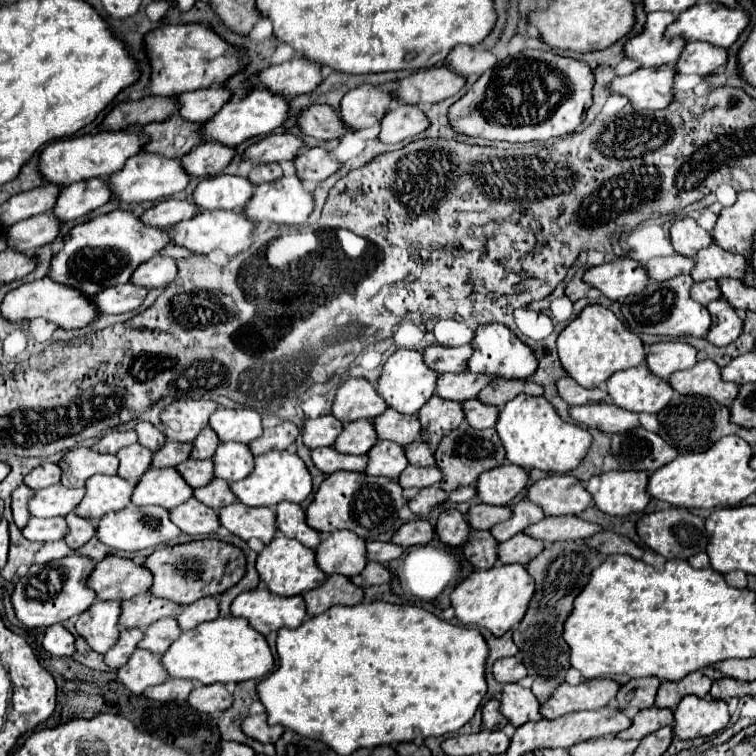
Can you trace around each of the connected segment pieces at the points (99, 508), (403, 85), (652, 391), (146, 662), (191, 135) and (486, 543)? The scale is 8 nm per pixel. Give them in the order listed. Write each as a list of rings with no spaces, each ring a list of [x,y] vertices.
[[[93,475],[85,481],[85,497],[75,507],[75,515],[97,521],[109,511],[121,511],[131,503],[133,483],[119,475]]]
[[[447,65],[421,69],[397,81],[399,87],[395,91],[395,97],[399,103],[429,107],[447,97],[453,97],[457,91],[461,91],[465,81],[467,79],[463,75],[453,73]]]
[[[645,363],[609,377],[607,393],[617,407],[633,413],[659,413],[673,397],[669,383],[653,375]]]
[[[135,649],[129,661],[121,669],[117,669],[119,683],[123,683],[135,695],[141,695],[147,687],[163,683],[167,675],[165,671],[161,671],[161,663],[157,663],[157,659],[159,655],[151,651]]]
[[[171,115],[161,123],[149,123],[143,127],[143,131],[151,137],[151,143],[145,147],[145,151],[181,159],[195,145],[203,143],[201,139],[203,125],[205,123],[187,121],[181,115]]]
[[[471,531],[463,545],[463,557],[475,569],[491,569],[497,563],[497,541],[487,531]]]

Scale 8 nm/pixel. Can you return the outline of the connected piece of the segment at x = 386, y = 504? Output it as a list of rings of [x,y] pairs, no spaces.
[[[337,471],[319,485],[313,501],[305,511],[305,523],[309,523],[309,527],[319,533],[347,529],[365,541],[373,541],[377,535],[393,527],[397,511],[403,505],[403,489],[397,485],[397,481],[387,477],[369,477],[365,473]]]

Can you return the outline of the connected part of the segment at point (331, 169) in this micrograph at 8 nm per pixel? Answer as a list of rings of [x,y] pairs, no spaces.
[[[313,147],[305,153],[301,153],[295,159],[295,165],[297,165],[297,175],[301,175],[301,179],[315,181],[315,183],[331,177],[333,173],[337,173],[343,167],[343,163],[339,159],[335,159],[323,147]]]

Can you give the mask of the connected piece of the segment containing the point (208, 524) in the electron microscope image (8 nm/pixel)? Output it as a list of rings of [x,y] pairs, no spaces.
[[[187,499],[185,503],[173,507],[169,511],[169,519],[187,535],[209,535],[215,533],[219,527],[219,519],[217,513],[209,507],[205,507],[203,503],[199,503],[197,499]]]

